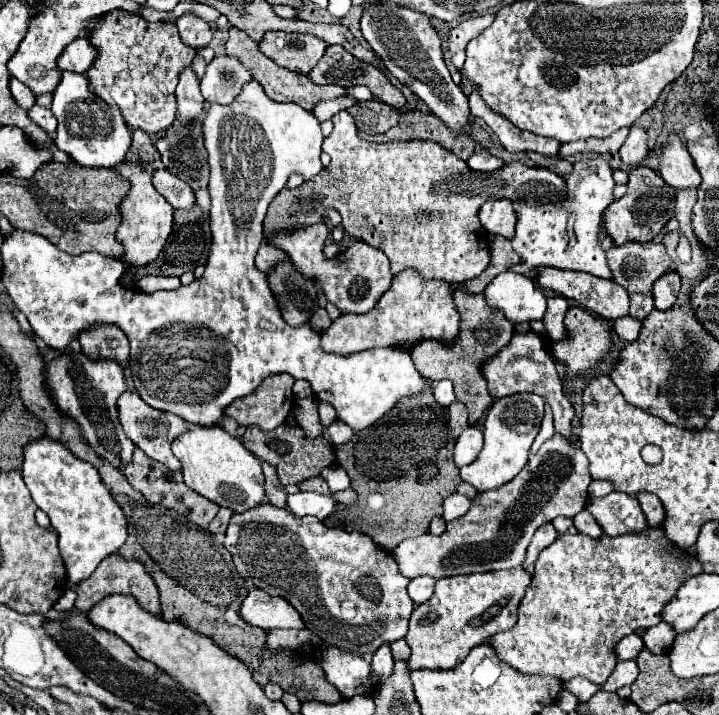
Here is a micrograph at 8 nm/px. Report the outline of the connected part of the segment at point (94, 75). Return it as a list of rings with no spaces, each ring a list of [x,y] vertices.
[[[113,10],[89,40],[99,48],[93,68],[87,70],[87,78],[95,88],[95,94],[109,106],[119,108],[131,128],[139,128],[149,134],[167,130],[175,122],[177,114],[175,88],[179,74],[197,54],[181,42],[177,26],[173,22],[147,22],[137,14]]]

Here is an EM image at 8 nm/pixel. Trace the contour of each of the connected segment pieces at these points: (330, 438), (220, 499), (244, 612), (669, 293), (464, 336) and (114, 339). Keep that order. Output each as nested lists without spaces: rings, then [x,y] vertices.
[[[335,420],[333,424],[329,424],[325,428],[325,432],[323,432],[323,438],[327,438],[327,442],[333,444],[333,446],[349,442],[351,436],[353,436],[353,430],[345,422],[341,422],[341,420]]]
[[[189,426],[185,434],[177,436],[171,446],[181,462],[185,484],[219,506],[235,512],[245,512],[261,502],[267,502],[263,492],[263,472],[259,460],[225,428],[221,426]]]
[[[253,588],[247,592],[239,612],[241,612],[241,618],[245,618],[245,622],[249,622],[251,626],[259,626],[263,630],[305,626],[299,612],[289,602],[285,602],[285,598],[269,596],[259,588]]]
[[[667,272],[653,284],[653,300],[657,310],[669,310],[679,294],[681,288],[681,276],[677,272]]]
[[[457,290],[453,292],[453,302],[461,316],[461,330],[457,334],[457,342],[453,342],[453,346],[445,346],[445,342],[421,342],[413,346],[409,354],[413,358],[413,364],[421,374],[425,374],[425,378],[447,378],[453,382],[457,400],[467,406],[469,424],[477,424],[493,402],[487,392],[487,382],[481,374],[481,366],[485,366],[485,362],[493,354],[497,354],[509,344],[509,340],[513,338],[513,324],[505,318],[501,310],[489,308],[483,294],[467,294],[463,290]]]
[[[91,326],[79,334],[79,342],[83,352],[91,358],[115,358],[121,366],[129,360],[129,340],[119,326]]]

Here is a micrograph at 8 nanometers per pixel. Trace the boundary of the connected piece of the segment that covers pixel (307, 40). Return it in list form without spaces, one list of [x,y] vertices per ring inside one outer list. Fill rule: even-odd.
[[[267,32],[259,42],[259,50],[275,64],[301,74],[313,70],[313,66],[323,58],[325,48],[327,44],[313,34]]]

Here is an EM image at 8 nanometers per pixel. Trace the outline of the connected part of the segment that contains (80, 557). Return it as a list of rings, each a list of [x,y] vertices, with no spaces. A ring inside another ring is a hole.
[[[43,436],[25,446],[23,480],[33,502],[51,518],[51,526],[59,534],[59,550],[71,586],[89,578],[103,558],[125,544],[127,520],[123,510],[101,484],[97,470],[89,462],[75,458],[63,444]]]

